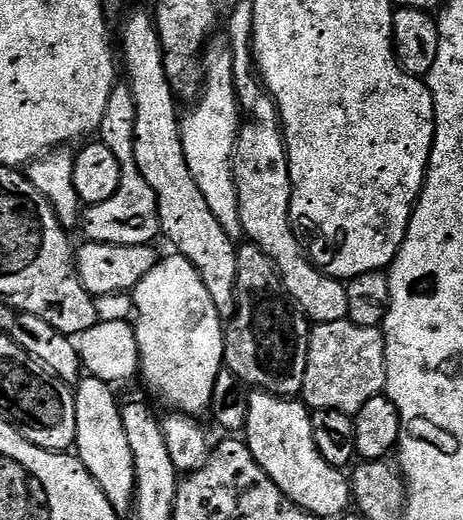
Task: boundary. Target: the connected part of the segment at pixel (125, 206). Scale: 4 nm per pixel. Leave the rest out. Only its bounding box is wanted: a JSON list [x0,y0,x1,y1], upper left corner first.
[81,85,161,245]

